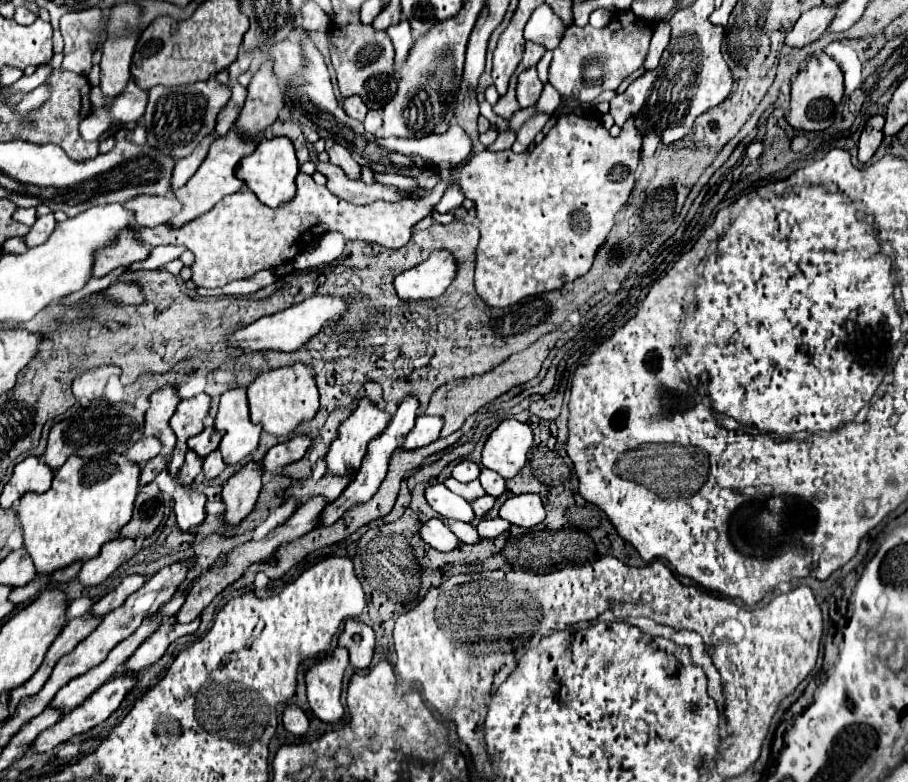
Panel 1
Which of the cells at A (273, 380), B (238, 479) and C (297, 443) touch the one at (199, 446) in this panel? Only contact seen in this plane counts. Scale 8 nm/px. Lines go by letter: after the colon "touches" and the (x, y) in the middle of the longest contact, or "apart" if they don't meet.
A: apart
B: apart
C: apart

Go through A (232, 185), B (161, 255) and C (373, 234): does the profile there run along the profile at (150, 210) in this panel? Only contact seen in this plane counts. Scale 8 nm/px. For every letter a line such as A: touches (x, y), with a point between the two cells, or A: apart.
A: touches (181, 207)
B: apart
C: touches (151, 227)

